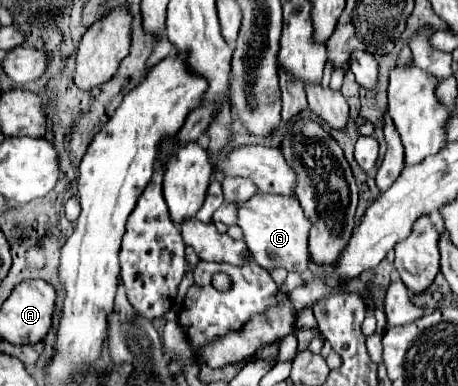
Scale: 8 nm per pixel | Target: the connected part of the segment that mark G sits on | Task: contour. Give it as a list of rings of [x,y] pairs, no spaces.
[[[255,194],[249,202],[239,206],[237,224],[243,230],[243,240],[253,254],[253,260],[265,268],[285,268],[287,272],[303,274],[309,268],[309,230],[311,224],[297,204],[297,198],[273,196],[273,194]]]

